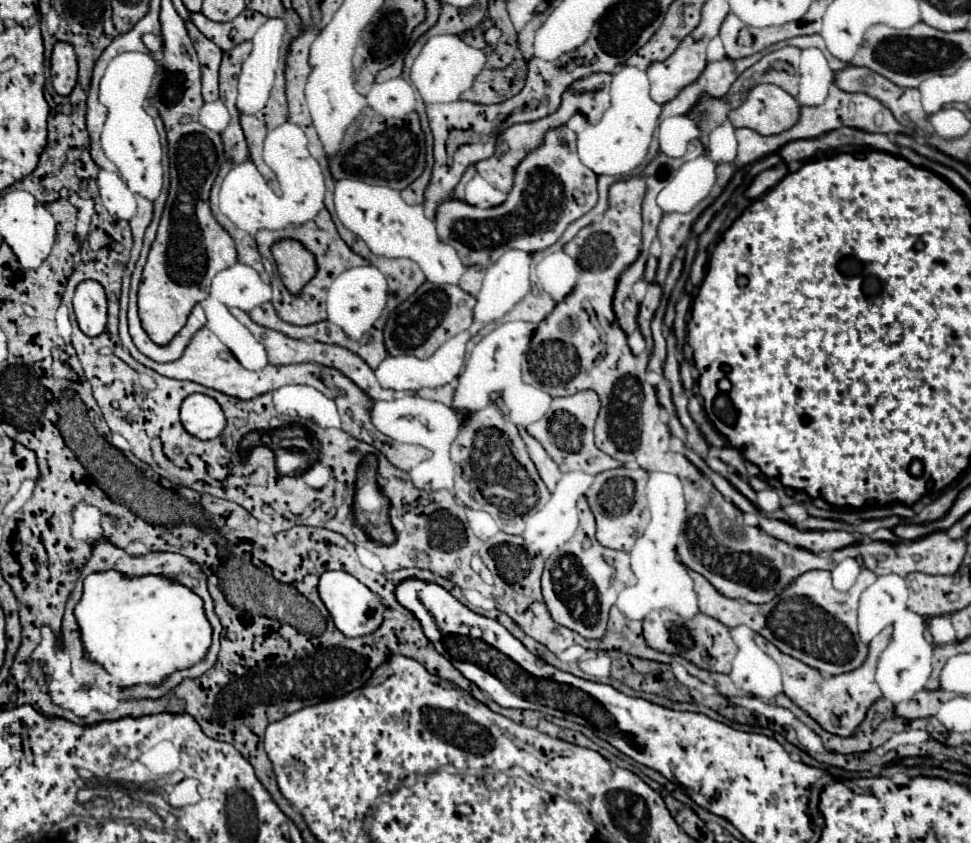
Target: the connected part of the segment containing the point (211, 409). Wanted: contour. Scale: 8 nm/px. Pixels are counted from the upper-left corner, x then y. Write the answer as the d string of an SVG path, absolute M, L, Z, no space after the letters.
M203 393L189 395L181 405L181 423L197 439L215 439L225 427L221 405Z

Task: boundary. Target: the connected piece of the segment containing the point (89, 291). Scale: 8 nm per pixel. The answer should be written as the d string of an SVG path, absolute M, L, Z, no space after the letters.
M91 279L81 281L73 295L73 309L77 315L79 329L85 335L95 337L103 333L107 323L107 299L101 283Z

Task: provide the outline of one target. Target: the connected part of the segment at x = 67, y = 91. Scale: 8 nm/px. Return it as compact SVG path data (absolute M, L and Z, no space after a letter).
M57 43L51 55L51 73L53 87L59 95L71 95L77 85L77 59L69 43Z

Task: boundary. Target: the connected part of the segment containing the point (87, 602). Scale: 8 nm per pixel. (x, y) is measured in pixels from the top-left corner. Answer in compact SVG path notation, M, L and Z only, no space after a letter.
M113 569L91 573L83 579L83 597L73 613L81 631L85 655L91 661L103 665L103 669L111 677L111 683L119 689L127 689L133 685L157 687L175 671L193 667L205 657L213 635L213 627L205 617L201 597L197 597L197 593L193 593L189 587L181 585L173 577L165 575L127 577L125 573Z

